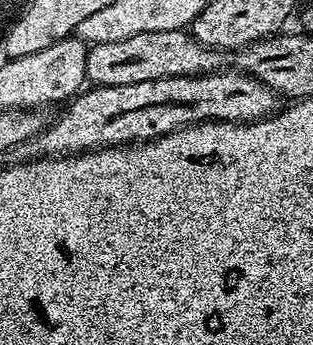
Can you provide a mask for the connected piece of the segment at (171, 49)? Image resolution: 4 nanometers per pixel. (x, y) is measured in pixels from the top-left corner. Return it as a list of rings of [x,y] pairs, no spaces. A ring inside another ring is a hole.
[[[185,30],[135,34],[135,38],[123,38],[123,42],[92,45],[87,54],[85,79],[93,86],[123,86],[164,76],[200,76],[218,67],[217,56],[214,49],[205,47]]]

